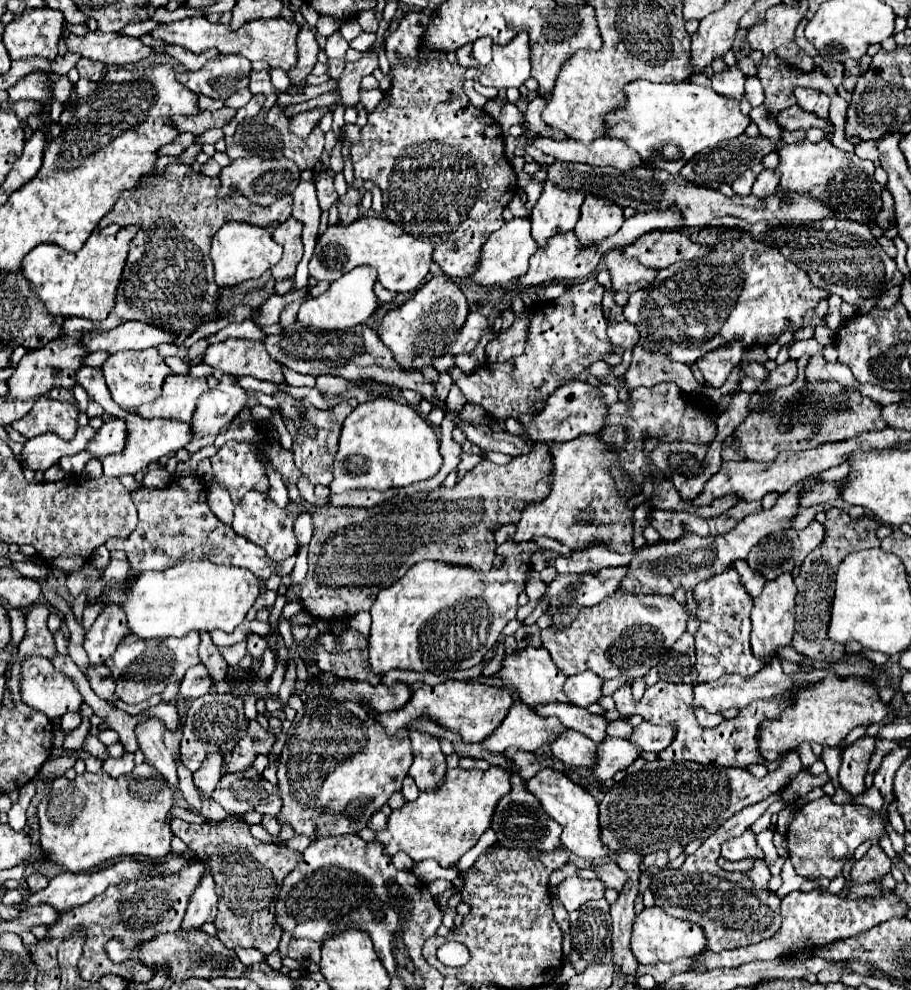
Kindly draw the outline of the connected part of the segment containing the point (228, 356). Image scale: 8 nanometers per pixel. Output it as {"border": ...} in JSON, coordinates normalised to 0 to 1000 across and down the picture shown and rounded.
{"border":[[[249,342],[232,348],[223,365],[249,379],[276,379],[280,383],[308,387],[308,369],[291,355],[289,344]]]}

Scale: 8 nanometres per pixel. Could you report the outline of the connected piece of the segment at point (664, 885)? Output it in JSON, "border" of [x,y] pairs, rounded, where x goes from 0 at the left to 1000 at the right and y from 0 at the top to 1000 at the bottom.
{"border":[[[853,801],[835,811],[818,815],[816,819],[805,823],[805,827],[798,827],[780,845],[776,845],[774,852],[761,864],[756,864],[745,878],[728,878],[723,880],[723,890],[715,888],[712,896],[717,900],[719,914],[737,926],[767,932],[776,944],[778,959],[783,963],[846,948],[857,936],[857,908],[851,902],[831,898],[818,882],[800,882],[787,874],[791,852],[796,847],[805,847],[805,841],[816,841],[818,837],[822,837],[840,821],[840,817],[855,807],[857,805]]]}

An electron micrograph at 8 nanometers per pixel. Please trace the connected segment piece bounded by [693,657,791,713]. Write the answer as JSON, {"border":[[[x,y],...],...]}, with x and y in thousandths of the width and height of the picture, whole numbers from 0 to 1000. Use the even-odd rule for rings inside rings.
{"border":[[[849,664],[833,680],[829,680],[827,684],[789,684],[785,690],[767,690],[761,694],[761,716],[765,714],[774,714],[778,720],[789,720],[794,716],[800,714],[820,714],[824,708],[831,706],[846,706],[849,702],[862,698],[862,694],[868,694],[868,684],[864,680],[859,680],[857,670],[853,664]]]}

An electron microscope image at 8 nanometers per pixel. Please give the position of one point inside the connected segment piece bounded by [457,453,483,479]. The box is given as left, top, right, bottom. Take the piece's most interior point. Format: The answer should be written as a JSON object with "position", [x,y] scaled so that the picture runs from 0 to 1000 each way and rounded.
{"position":[514,465]}

